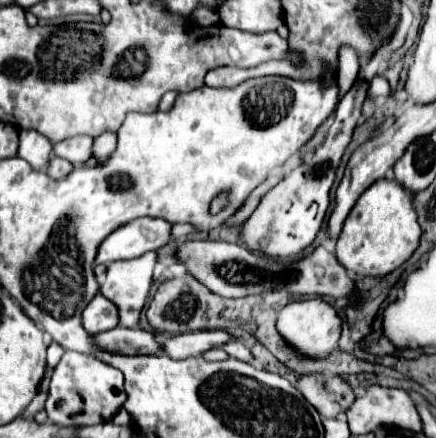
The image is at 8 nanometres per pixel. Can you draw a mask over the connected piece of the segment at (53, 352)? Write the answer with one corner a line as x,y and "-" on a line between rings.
52,340
47,348
47,365
54,368
54,366
60,362
60,359
65,351
66,350
64,350
60,344
56,344
56,342

